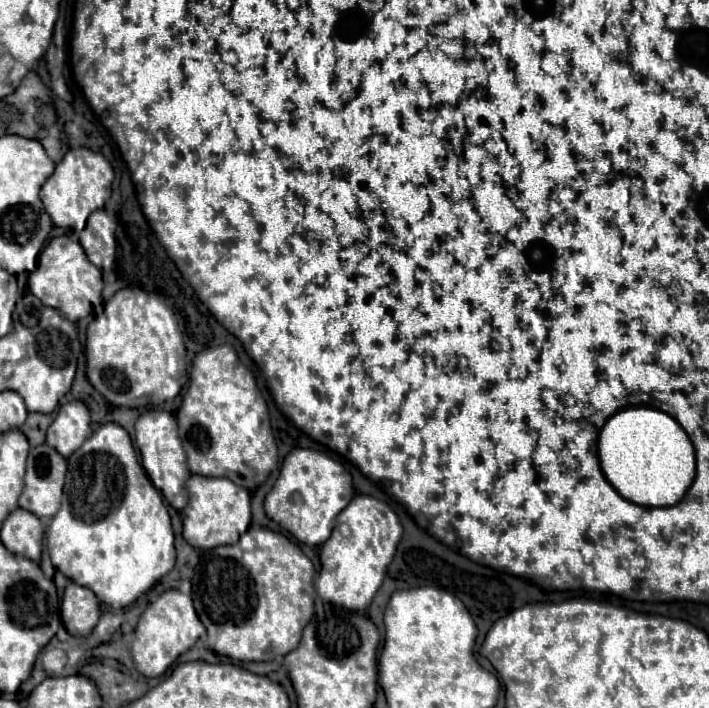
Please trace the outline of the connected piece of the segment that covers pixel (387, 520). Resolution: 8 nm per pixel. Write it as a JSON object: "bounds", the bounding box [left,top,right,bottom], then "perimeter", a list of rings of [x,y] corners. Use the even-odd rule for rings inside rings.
{"bounds":[315,495,403,611],"perimeter":[[[355,495],[351,505],[339,513],[331,537],[321,547],[321,573],[315,581],[317,595],[323,601],[341,605],[351,611],[367,609],[383,583],[397,543],[401,541],[401,533],[403,527],[389,505],[371,495]],[[341,525],[349,527],[349,535],[341,533]]]}

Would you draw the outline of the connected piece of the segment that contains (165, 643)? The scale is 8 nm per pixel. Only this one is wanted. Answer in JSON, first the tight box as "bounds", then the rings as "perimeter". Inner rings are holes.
{"bounds":[131,589,205,677],"perimeter":[[[169,589],[163,591],[157,601],[153,601],[143,615],[139,617],[139,623],[135,627],[135,641],[131,645],[131,653],[133,653],[133,663],[135,669],[145,675],[145,677],[159,677],[163,675],[181,653],[189,651],[195,641],[205,635],[205,627],[199,621],[195,609],[193,609],[193,601],[189,595],[183,595],[177,589]]]}

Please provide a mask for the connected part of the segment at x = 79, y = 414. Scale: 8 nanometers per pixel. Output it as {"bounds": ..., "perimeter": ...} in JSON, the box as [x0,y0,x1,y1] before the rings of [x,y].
{"bounds":[47,403,91,457],"perimeter":[[[65,403],[47,429],[47,445],[57,449],[63,457],[69,457],[87,437],[91,437],[89,425],[89,409],[85,403]]]}

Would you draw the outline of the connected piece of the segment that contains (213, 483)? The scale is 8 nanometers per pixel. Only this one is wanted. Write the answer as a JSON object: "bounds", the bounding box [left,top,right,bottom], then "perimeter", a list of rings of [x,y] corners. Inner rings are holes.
{"bounds":[181,475,251,549],"perimeter":[[[191,475],[187,479],[189,491],[189,505],[181,511],[183,521],[183,537],[191,547],[199,549],[213,549],[219,545],[233,545],[239,537],[247,531],[251,523],[251,493],[231,479],[225,477],[205,477],[205,475]]]}

